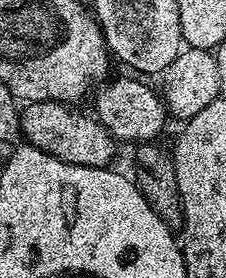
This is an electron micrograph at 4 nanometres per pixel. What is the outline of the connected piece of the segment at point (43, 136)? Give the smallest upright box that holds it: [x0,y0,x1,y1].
[19,100,118,168]

